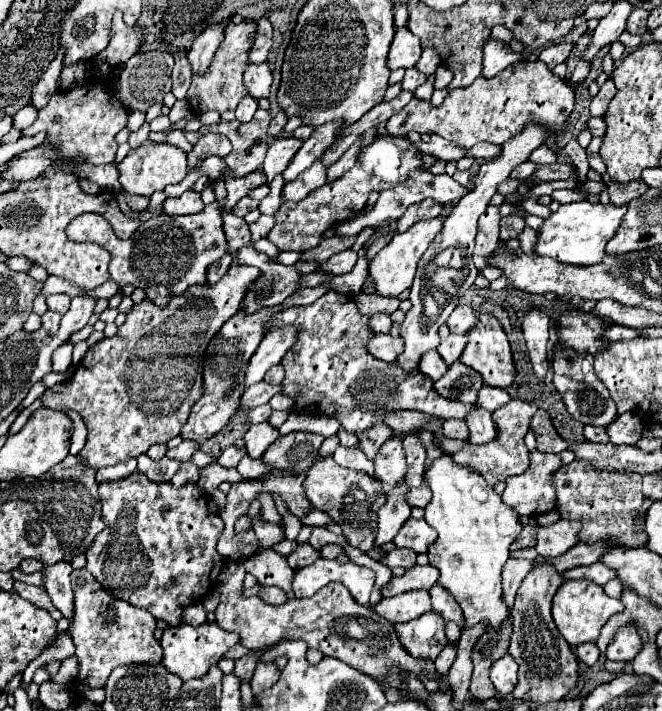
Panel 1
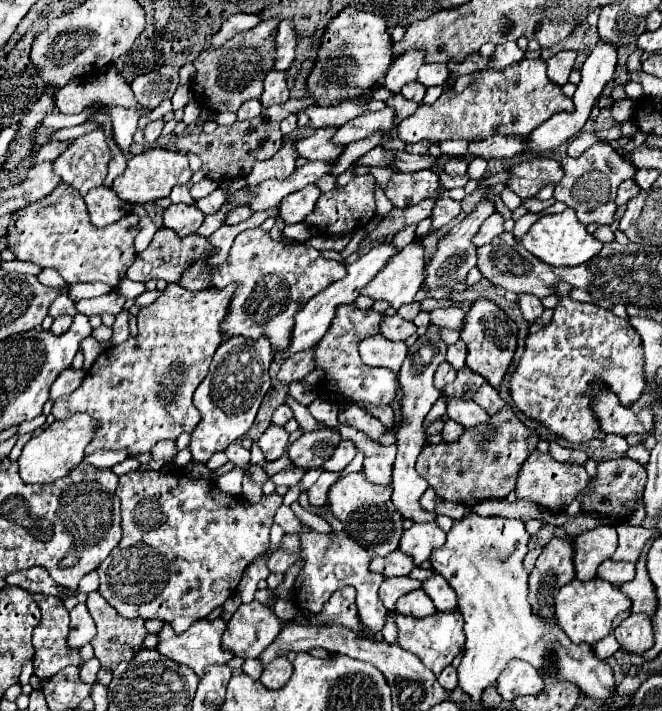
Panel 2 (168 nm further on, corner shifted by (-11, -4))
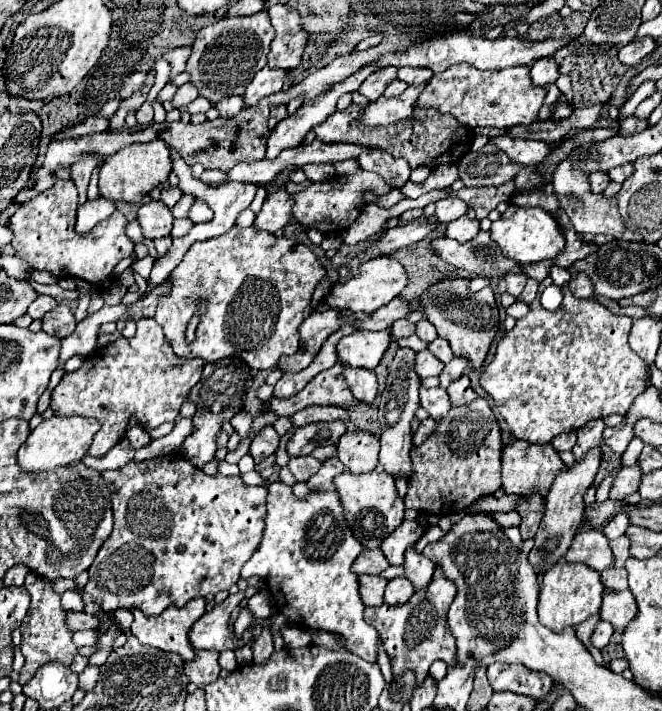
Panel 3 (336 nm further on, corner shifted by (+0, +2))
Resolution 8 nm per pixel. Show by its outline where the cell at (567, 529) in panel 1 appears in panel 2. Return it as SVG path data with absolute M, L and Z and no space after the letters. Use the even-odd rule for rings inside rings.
M606 525L574 537L576 579L580 581L594 579L598 565L614 555L616 543L618 543L616 527L606 527Z

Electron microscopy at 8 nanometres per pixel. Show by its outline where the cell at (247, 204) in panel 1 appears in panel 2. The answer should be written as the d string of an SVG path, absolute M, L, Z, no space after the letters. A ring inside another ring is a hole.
M236 207L236 209L232 209L232 211L226 215L224 223L226 223L226 225L236 225L236 223L240 223L240 221L246 221L250 215L252 215L252 211L250 211L248 207Z

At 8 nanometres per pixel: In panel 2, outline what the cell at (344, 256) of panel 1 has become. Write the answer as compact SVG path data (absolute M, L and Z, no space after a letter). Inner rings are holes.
M260 227L242 231L222 265L210 265L206 261L206 267L210 273L210 289L224 289L230 283L238 285L232 295L232 303L228 305L228 319L220 323L224 339L236 335L258 339L264 335L268 337L274 353L280 347L288 347L288 335L292 335L292 319L296 311L300 311L310 297L346 275L344 265L324 259L320 251L302 243L282 245Z

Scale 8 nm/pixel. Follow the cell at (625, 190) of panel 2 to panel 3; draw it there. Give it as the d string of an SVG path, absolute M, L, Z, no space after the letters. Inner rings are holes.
M595 171L589 175L589 181L591 181L591 191L593 193L603 193L607 189L607 185L611 183L609 175L603 173L603 171Z

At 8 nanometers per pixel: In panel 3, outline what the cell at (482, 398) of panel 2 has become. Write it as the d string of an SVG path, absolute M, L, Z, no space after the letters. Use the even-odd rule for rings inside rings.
M459 377L457 381L453 381L453 385L447 387L447 393L453 401L453 405L469 405L473 399L477 399L477 393L471 387L469 377Z

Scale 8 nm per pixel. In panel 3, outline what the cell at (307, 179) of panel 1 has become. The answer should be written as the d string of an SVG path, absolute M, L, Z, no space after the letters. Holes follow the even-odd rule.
M281 187L265 199L261 213L255 219L255 227L269 233L283 229L291 219L291 209L293 209L293 195L285 187Z

